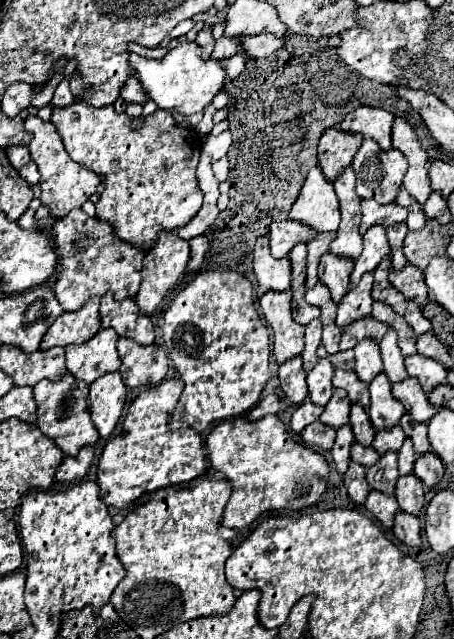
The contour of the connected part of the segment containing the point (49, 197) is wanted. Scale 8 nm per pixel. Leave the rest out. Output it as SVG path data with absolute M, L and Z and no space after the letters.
M29 116L25 120L25 130L33 134L29 152L41 172L41 180L39 180L41 202L51 208L51 216L65 216L69 210L83 206L89 200L89 196L97 192L99 176L93 170L89 170L87 166L71 160L71 156L65 152L65 148L61 144L61 136L59 136L57 128L51 122L41 120L39 116Z

